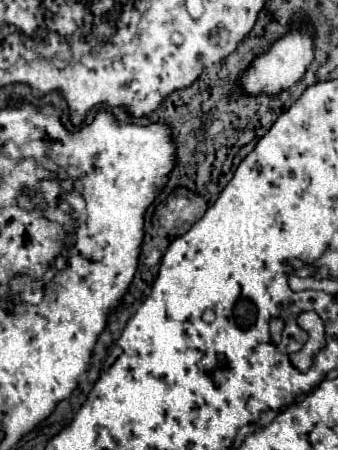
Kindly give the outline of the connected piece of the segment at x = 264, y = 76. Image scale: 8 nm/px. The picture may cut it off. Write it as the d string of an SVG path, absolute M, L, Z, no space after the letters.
M294 28L292 32L288 32L284 38L280 38L276 44L272 44L272 48L268 52L264 52L262 56L258 56L252 64L252 68L244 74L242 78L242 86L248 94L278 94L284 88L290 88L294 82L298 82L306 68L310 66L314 56L314 42L312 42L312 34L308 30L302 28Z

